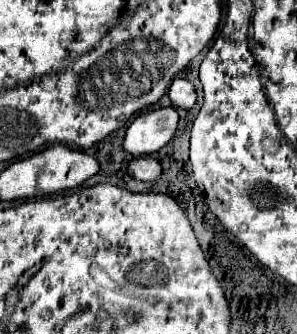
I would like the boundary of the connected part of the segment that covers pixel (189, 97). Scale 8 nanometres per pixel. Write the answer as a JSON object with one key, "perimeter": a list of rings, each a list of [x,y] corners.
{"perimeter":[[[173,79],[169,87],[169,99],[175,107],[181,109],[191,109],[195,105],[195,89],[187,79]]]}

